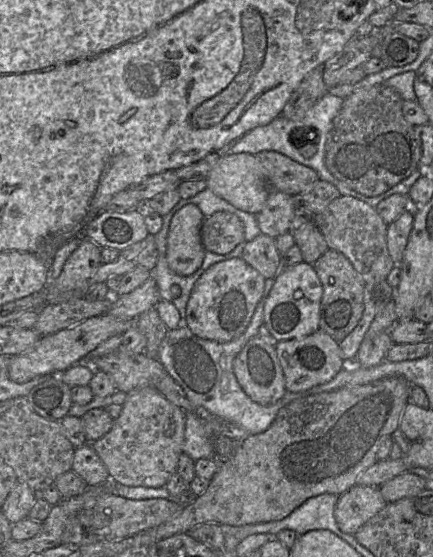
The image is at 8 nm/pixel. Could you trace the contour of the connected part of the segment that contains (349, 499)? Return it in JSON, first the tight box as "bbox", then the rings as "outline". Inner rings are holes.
{"bbox":[335,485,386,535],"outline":[[[355,485],[339,496],[335,520],[343,532],[354,535],[386,504],[378,486]]]}

